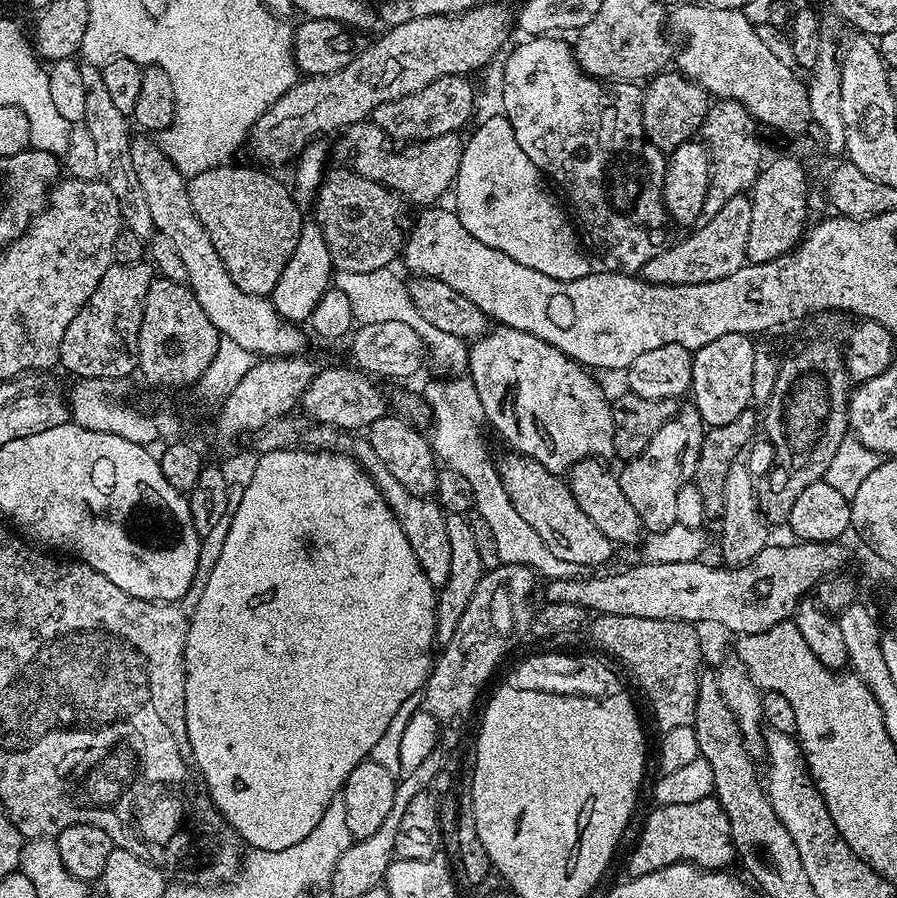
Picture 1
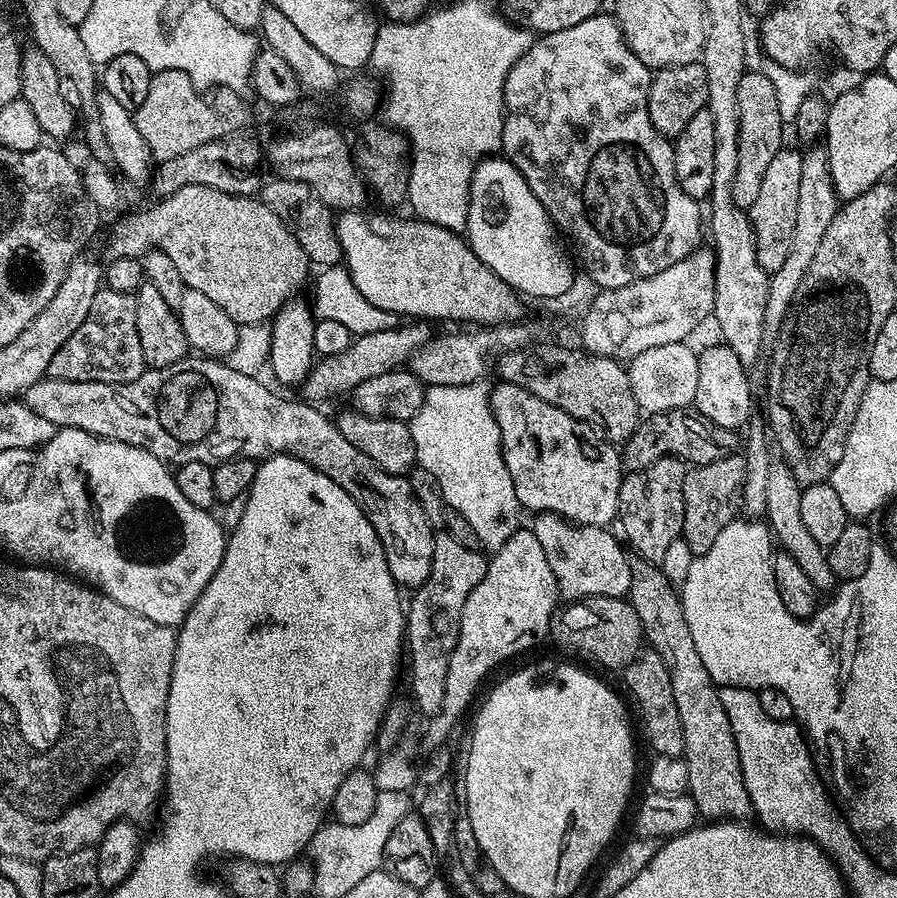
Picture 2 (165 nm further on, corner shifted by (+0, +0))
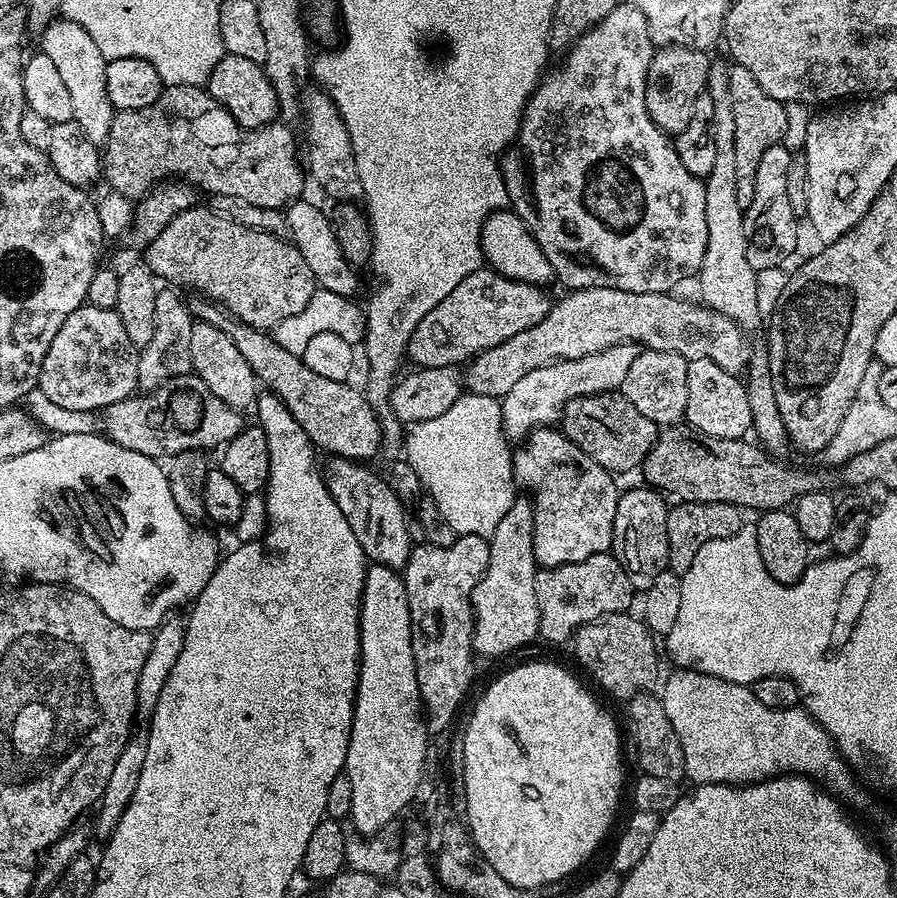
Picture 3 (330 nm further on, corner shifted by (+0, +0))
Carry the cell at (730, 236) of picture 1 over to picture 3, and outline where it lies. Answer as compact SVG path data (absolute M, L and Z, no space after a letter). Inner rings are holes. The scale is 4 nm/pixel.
M619 344L598 354L586 354L586 358L555 360L538 370L530 370L500 400L505 436L512 442L523 442L536 428L555 425L565 413L565 404L572 399L617 391L640 351L635 344Z

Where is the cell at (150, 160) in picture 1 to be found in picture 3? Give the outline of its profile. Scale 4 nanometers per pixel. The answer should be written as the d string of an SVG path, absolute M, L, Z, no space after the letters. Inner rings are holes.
M63 18L53 20L39 40L39 51L46 58L50 58L50 62L54 62L54 67L58 70L66 90L70 90L70 103L74 109L72 119L78 122L78 126L82 126L90 142L94 142L97 146L104 145L110 134L114 109L106 94L108 61L105 60L102 50L98 50L94 38L90 38L90 34L82 30L82 26Z

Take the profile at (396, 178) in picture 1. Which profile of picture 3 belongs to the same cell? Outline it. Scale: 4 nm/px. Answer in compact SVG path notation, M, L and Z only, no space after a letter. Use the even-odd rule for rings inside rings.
M169 84L150 106L117 111L113 115L108 141L102 145L102 176L105 181L108 179L107 187L111 191L133 202L169 178L183 178L201 193L230 194L234 198L246 198L254 206L283 209L301 199L304 180L306 184L301 157L300 160L296 157L296 136L287 127L291 128L287 123L273 122L264 128L245 130L201 85Z

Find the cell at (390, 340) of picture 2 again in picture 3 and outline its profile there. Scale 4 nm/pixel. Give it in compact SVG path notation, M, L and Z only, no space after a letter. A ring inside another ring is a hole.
M481 266L474 274L466 274L446 298L417 324L408 342L406 353L416 368L434 366L467 365L479 352L490 350L530 326L538 326L542 318L552 309L545 289L539 284L527 284L509 276L503 276L491 266Z

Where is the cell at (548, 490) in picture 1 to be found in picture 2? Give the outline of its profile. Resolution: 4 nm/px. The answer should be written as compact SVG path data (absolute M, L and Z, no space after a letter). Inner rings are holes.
M542 512L533 515L531 519L530 527L546 553L550 570L554 570L561 597L569 601L584 600L588 596L627 597L630 590L630 566L633 561L625 545L619 539L616 541L608 533L607 527L571 524L569 520L555 516L553 512Z

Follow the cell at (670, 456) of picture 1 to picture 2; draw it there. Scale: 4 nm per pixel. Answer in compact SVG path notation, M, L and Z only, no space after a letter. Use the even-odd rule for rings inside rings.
M663 456L658 458L658 462L654 462L654 466L646 466L646 470L628 472L621 479L618 524L624 527L623 539L627 547L633 553L636 551L640 560L649 560L651 564L659 565L666 558L670 542L681 539L684 530L682 482L685 471L683 460L674 456Z

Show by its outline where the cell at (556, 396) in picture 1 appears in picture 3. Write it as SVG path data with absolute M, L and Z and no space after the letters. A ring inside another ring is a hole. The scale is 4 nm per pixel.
M552 426L533 430L513 451L512 474L521 489L529 488L524 490L530 493L534 510L534 558L541 569L586 562L594 554L602 554L611 549L614 510L620 497L614 482L616 480L613 473L607 472L578 445L568 440L563 431Z

